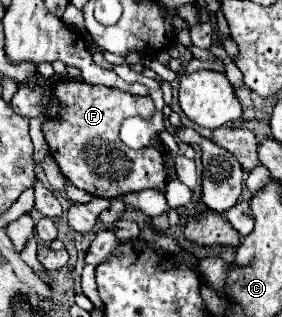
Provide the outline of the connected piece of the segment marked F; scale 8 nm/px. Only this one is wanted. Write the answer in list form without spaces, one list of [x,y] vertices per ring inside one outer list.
[[[62,81],[54,87],[52,95],[62,103],[62,119],[42,125],[44,137],[50,145],[50,155],[60,165],[60,171],[78,189],[96,197],[114,199],[124,193],[142,189],[166,191],[166,147],[154,137],[152,147],[130,149],[120,139],[120,125],[128,117],[150,119],[154,115],[154,103],[150,95],[128,95],[102,85],[90,85],[84,81]]]

